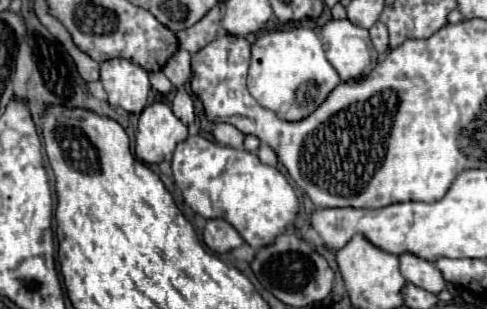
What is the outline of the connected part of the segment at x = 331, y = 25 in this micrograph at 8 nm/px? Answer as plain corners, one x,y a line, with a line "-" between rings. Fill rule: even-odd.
347,19
327,21
321,29
321,41
329,63
337,69
343,81
359,79
371,63
369,31
353,25

